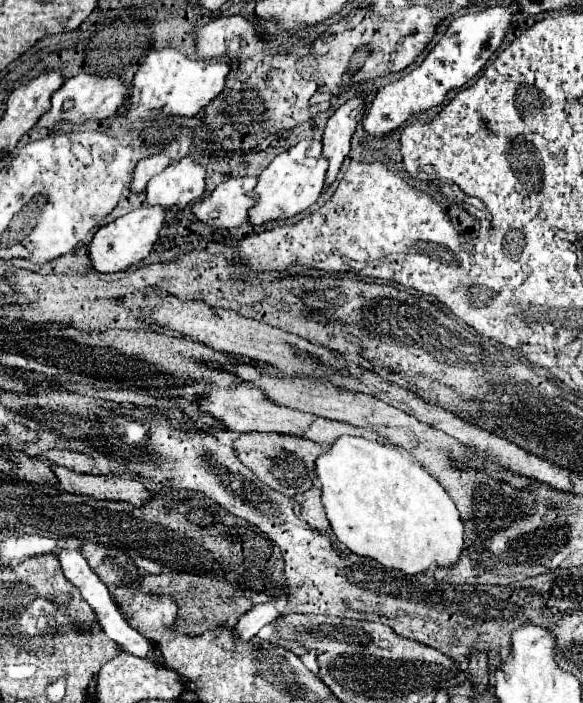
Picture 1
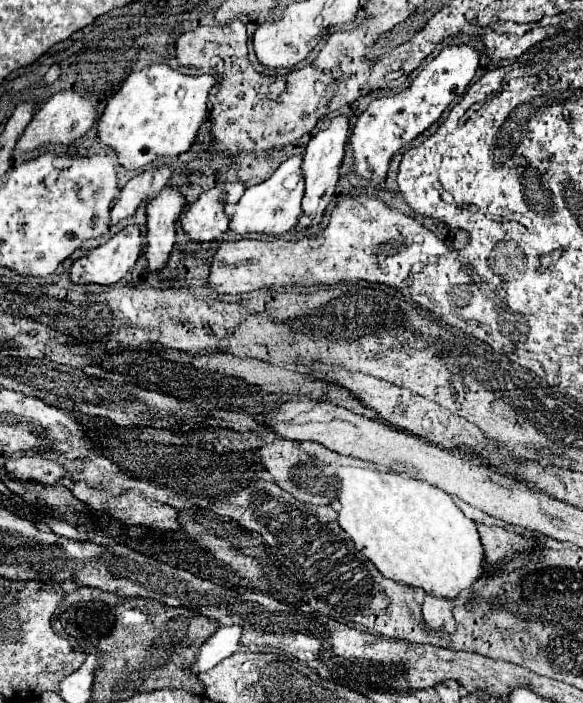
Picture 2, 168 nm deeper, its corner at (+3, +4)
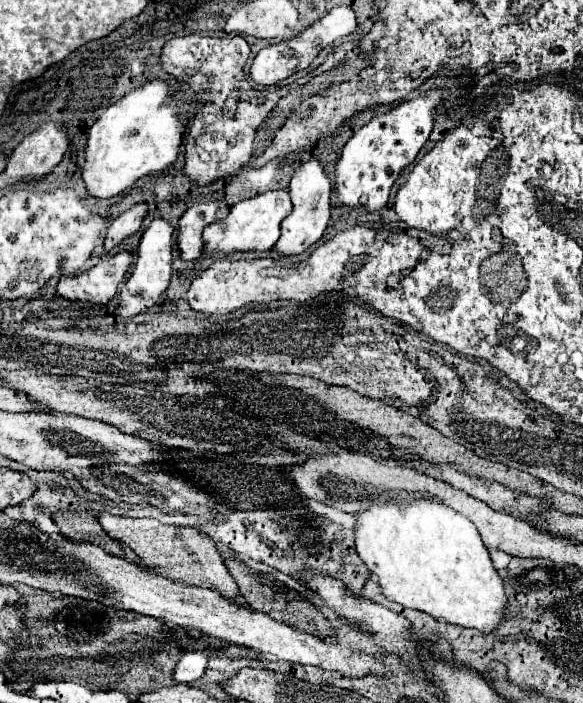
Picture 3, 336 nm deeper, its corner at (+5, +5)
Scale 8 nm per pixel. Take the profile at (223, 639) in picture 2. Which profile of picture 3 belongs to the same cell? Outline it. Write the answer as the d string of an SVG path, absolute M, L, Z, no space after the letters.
M188 652L188 654L184 654L174 668L174 682L176 684L190 684L190 682L198 680L206 670L208 658L210 658L208 652Z

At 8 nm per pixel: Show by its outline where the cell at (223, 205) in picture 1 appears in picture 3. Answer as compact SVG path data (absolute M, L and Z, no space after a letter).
M222 200L200 202L188 208L178 222L178 250L182 260L198 260L202 256L202 230L228 216L230 208Z

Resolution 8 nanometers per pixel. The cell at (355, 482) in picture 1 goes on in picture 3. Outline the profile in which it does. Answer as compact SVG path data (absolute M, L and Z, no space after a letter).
M392 500L374 504L368 512L358 514L356 550L368 570L378 578L382 594L404 608L420 610L444 624L476 628L482 634L494 632L506 616L508 598L504 582L494 570L476 526L456 510L444 508L444 504L436 504L434 500L412 500L402 506Z

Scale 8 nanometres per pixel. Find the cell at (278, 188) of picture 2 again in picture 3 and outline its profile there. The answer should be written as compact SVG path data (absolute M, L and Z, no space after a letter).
M286 190L266 192L262 196L242 200L230 208L230 214L224 222L210 224L204 228L204 246L202 252L206 256L212 254L234 254L234 252L262 252L270 250L280 238L280 222L292 212L292 202Z

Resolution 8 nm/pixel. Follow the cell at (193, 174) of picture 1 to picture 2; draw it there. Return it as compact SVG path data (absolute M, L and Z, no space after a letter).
M164 185L158 193L148 197L148 233L144 255L148 259L148 269L156 273L168 261L168 255L174 247L176 221L186 207L186 197L178 185Z

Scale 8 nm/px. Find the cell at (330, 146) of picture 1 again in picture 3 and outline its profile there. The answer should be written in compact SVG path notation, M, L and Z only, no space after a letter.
M308 160L308 162L298 166L298 170L292 176L292 182L290 182L292 214L284 218L282 236L274 246L274 250L280 256L302 254L322 238L322 234L328 226L328 220L330 220L330 190L332 190L330 178L328 178L328 174L324 172L324 168L318 160Z

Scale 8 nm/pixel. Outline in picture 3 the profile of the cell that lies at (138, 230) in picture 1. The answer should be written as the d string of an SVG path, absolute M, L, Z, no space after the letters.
M128 252L110 256L108 262L100 262L80 276L62 276L56 294L70 302L90 302L98 306L108 304L116 296L118 284L124 280L130 264L132 254Z

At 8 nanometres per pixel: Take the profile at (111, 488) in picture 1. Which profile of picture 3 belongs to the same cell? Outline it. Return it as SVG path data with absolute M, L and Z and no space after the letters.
M102 514L100 518L102 528L114 538L120 540L122 544L130 546L148 568L154 568L158 574L166 576L172 582L184 582L188 586L200 586L200 588L210 588L220 592L226 600L234 602L236 606L246 606L244 598L240 596L238 584L226 570L220 554L216 552L214 542L200 534L194 528L182 528L182 526L164 526L158 520L152 518L124 518L124 516L112 516L112 514Z

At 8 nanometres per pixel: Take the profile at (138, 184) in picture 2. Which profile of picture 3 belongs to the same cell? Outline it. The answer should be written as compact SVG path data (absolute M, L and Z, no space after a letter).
M142 202L142 204L132 206L128 212L120 214L112 222L112 226L108 228L108 234L106 234L106 240L104 240L104 252L110 252L114 246L124 242L128 236L136 234L142 226L142 220L144 220L146 212L148 212L148 206Z

